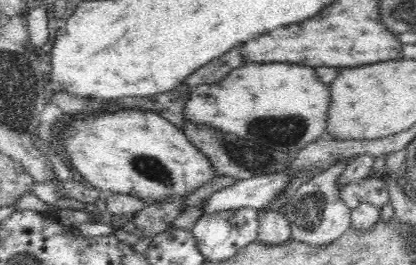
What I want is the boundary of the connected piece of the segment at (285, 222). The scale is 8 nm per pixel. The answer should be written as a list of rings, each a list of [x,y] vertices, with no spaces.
[[[266,210],[259,214],[257,242],[265,245],[288,243],[292,228],[286,215],[281,210]]]

